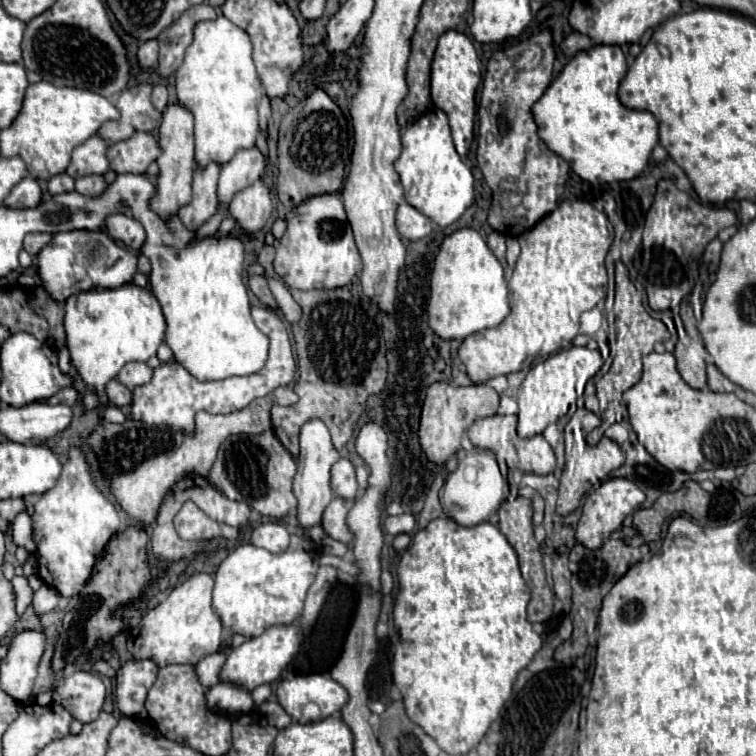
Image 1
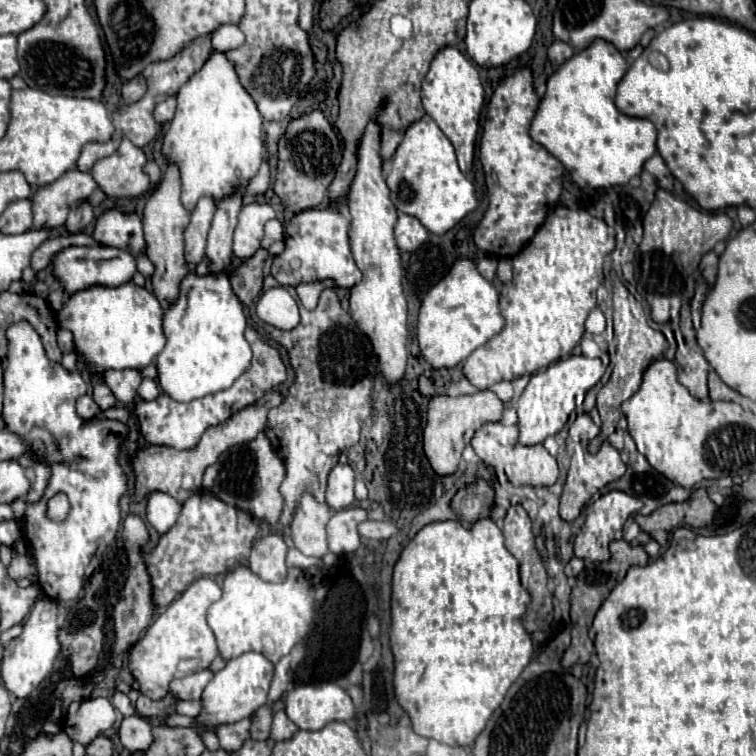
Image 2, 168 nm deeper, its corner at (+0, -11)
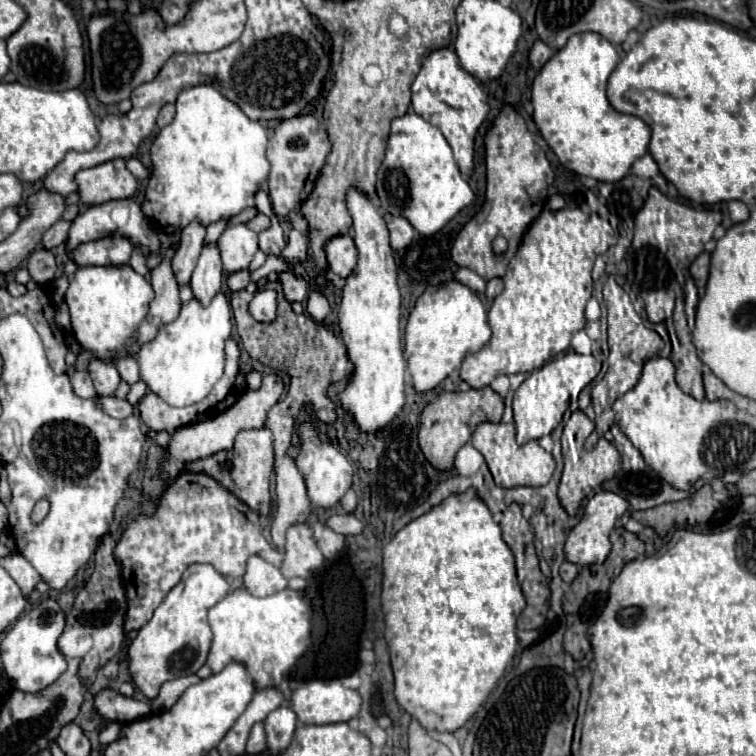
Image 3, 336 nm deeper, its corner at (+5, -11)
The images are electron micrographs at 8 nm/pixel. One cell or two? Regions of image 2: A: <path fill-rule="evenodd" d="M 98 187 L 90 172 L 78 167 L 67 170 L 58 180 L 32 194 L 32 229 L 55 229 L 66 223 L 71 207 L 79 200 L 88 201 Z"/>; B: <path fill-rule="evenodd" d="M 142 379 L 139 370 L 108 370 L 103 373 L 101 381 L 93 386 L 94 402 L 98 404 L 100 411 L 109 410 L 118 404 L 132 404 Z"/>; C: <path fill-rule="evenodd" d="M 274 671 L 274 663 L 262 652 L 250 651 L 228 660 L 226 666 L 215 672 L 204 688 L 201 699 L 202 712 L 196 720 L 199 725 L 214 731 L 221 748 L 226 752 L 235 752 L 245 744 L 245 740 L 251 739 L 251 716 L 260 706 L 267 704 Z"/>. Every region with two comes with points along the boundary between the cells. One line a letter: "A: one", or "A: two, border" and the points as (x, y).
A: one
B: two, border (102, 380), (111, 392), (118, 403)
C: two, border (250, 718), (244, 717), (231, 723), (219, 723), (213, 729)

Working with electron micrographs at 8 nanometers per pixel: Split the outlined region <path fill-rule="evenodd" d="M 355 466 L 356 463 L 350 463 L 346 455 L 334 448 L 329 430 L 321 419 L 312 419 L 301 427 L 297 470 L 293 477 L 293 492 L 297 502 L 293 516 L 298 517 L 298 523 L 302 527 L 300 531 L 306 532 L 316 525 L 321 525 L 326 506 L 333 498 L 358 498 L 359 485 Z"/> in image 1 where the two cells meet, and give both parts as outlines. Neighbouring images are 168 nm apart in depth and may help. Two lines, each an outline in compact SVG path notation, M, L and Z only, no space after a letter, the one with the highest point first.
M312 419L301 427L297 470L293 477L293 492L297 502L293 516L298 517L298 523L302 527L300 531L306 532L321 525L326 506L335 498L330 487L331 468L341 456L342 453L334 448L329 430L321 419Z
M342 454L331 468L330 487L335 497L355 500L359 496L359 485L355 473L356 463L350 463L346 455Z

